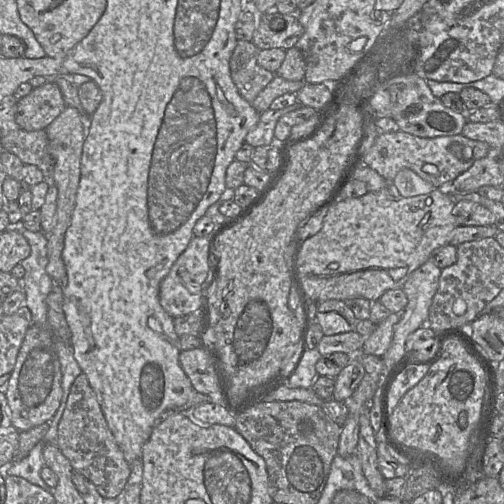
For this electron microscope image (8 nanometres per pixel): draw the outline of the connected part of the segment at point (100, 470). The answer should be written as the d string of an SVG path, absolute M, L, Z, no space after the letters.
M83 372L72 384L58 425L57 445L73 470L93 483L101 496L114 498L122 493L131 468L110 431L96 394Z

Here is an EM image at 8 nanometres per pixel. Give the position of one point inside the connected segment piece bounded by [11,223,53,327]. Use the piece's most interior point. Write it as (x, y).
(37, 284)

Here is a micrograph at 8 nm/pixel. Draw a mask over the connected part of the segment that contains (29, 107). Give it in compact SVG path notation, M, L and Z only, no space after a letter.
M48 80L18 101L16 122L26 131L44 130L64 111L66 106L57 83Z

